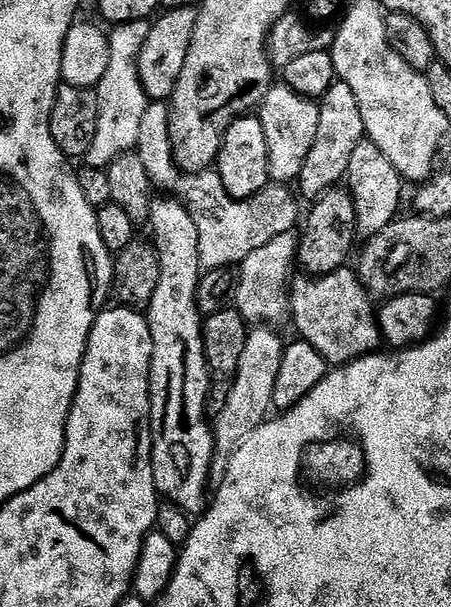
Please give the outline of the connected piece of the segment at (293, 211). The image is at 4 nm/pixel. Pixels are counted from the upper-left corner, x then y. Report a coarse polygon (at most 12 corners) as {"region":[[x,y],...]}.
{"region":[[150,101],[137,153],[183,200],[205,270],[239,264],[298,227],[300,201],[271,182],[233,198],[214,169],[181,170],[170,109]]}

